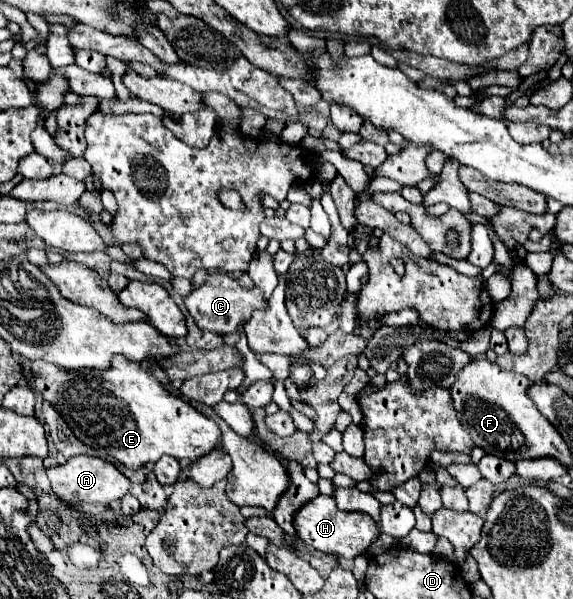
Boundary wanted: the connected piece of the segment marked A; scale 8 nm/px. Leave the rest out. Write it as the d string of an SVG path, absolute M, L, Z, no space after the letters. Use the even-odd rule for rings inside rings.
M87 455L71 457L65 465L49 467L47 475L55 497L61 499L71 509L75 509L81 503L101 503L109 507L113 501L119 501L125 493L129 493L131 487L129 479L123 473L119 473L119 469L113 463L107 463L99 457L87 457Z

